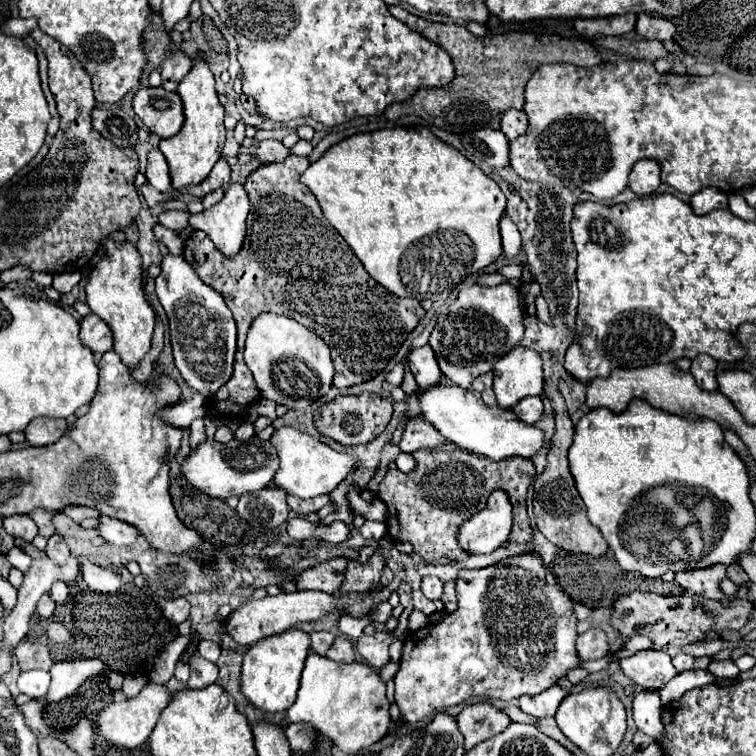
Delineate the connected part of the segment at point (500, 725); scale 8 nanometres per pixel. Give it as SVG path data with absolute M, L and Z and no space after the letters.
M479 702L465 706L463 712L457 716L457 724L461 734L465 736L465 748L471 750L479 742L501 734L511 724L511 720L503 710L495 708L493 704Z

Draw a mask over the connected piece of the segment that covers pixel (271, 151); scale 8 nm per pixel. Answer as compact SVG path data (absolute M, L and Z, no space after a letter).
M263 140L255 148L255 156L259 158L261 164L271 164L271 162L281 162L289 156L289 148L283 146L281 140Z

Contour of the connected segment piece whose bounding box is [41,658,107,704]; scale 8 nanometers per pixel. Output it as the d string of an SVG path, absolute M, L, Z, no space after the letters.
M85 658L53 662L53 666L49 668L51 686L49 686L47 696L41 700L41 704L59 702L59 700L71 696L89 676L99 674L105 668L107 666L101 660L85 660Z

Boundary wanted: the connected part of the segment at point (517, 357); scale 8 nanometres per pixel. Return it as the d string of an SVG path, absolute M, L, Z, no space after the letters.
M513 348L495 364L493 390L501 408L513 408L527 396L543 392L541 358L529 348Z

